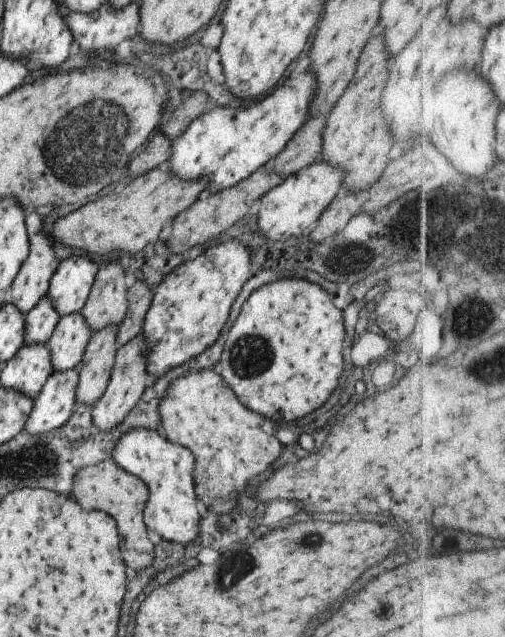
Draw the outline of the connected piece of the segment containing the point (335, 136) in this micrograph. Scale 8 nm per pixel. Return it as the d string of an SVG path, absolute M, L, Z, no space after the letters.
M376 34L374 38L370 38L370 42L366 42L362 50L352 82L338 98L332 112L326 116L318 159L333 167L342 168L343 185L348 192L368 188L372 182L378 180L388 162L388 152L392 148L390 130L386 128L386 122L382 122L382 118L380 126L374 126L376 116L380 112L378 102L386 76L388 76L388 50L384 46L382 34Z

